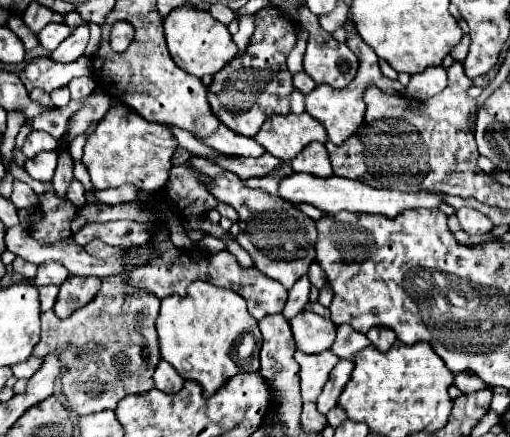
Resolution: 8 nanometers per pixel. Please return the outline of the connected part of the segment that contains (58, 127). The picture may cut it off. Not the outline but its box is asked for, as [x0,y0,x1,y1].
[25,101,81,140]

